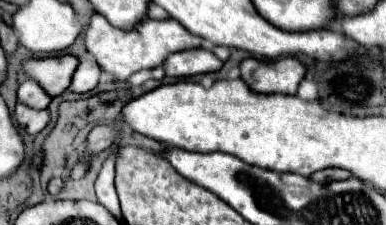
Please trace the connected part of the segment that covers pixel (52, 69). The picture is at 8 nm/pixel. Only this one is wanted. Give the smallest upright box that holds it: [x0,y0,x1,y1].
[23,55,77,97]

